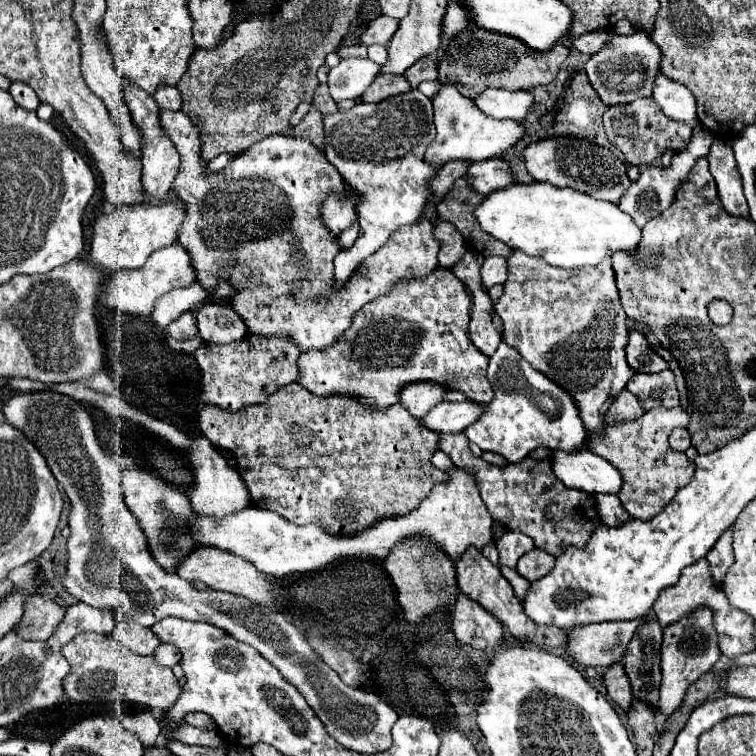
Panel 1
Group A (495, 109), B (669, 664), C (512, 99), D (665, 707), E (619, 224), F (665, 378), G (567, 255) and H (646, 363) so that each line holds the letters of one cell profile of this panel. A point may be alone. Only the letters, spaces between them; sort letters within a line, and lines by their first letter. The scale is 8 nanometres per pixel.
A C
B D
E G
F
H

